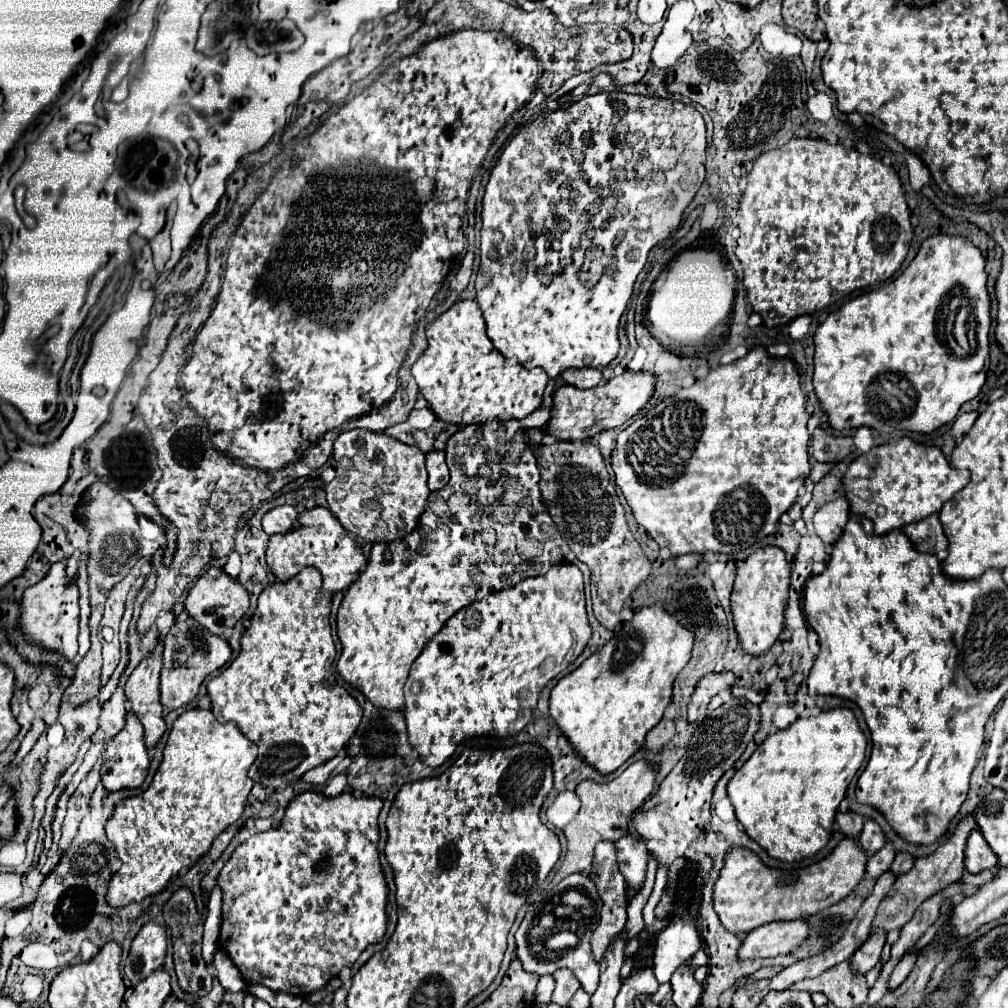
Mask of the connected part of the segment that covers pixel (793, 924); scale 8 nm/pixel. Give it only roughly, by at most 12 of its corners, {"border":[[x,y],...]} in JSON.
{"border":[[807,920],[751,930],[741,958],[791,954],[809,936]]}

